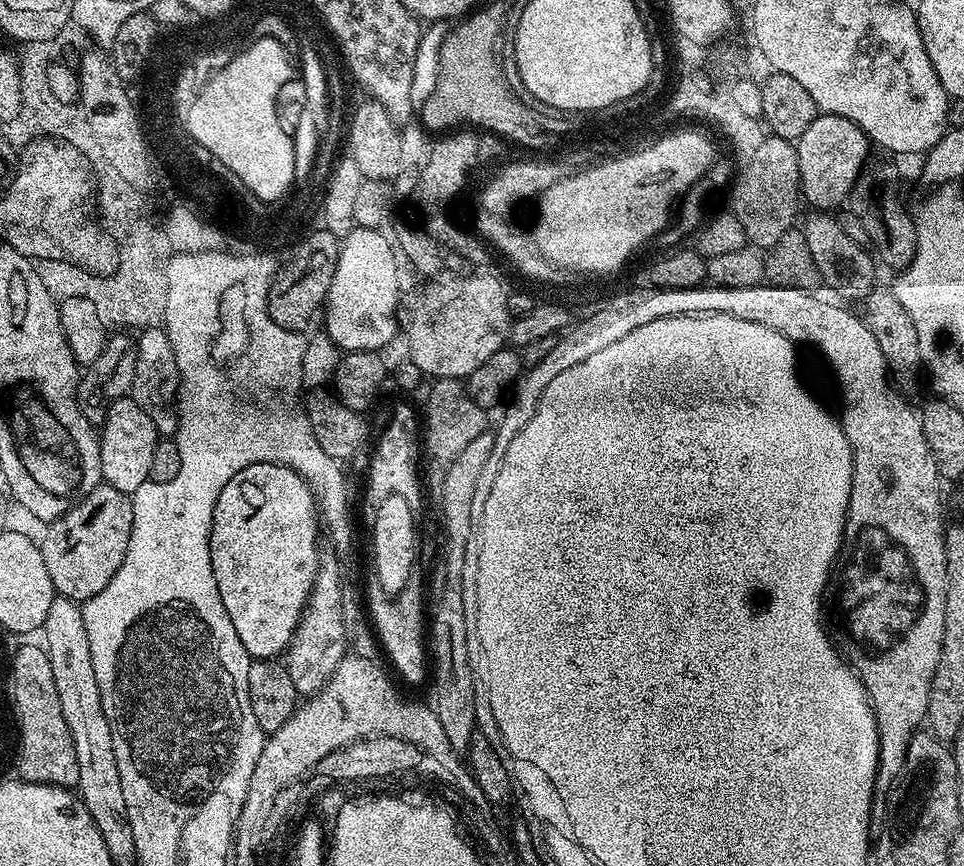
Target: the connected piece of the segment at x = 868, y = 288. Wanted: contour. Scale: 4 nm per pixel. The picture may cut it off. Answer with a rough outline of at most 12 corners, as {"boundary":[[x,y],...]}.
{"boundary":[[826,212],[802,231],[823,285],[863,301],[875,287],[868,254]]}

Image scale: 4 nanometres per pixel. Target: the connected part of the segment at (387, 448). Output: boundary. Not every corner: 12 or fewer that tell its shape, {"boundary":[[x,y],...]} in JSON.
{"boundary":[[408,404],[392,412],[372,465],[368,496],[419,505],[422,424]]}

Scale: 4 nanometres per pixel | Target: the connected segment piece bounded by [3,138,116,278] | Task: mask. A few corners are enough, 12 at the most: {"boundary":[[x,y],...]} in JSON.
{"boundary":[[50,138],[3,189],[33,261],[116,272],[90,218],[90,170]]}

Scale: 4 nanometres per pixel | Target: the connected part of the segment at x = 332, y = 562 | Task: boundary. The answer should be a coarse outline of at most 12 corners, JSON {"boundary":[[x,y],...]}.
{"boundary":[[341,561],[316,567],[286,663],[301,697],[346,655]]}

